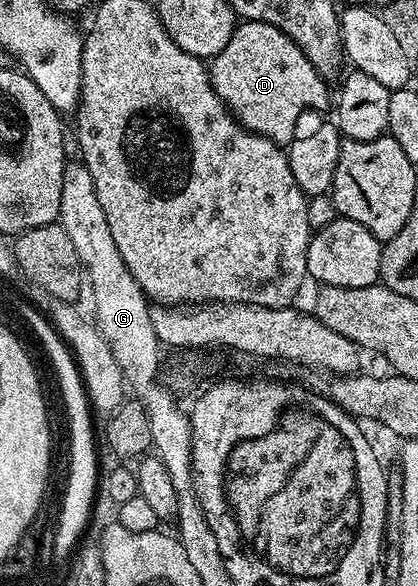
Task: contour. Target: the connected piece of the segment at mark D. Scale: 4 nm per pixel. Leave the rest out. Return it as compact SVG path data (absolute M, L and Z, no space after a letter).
M241 21L219 54L208 64L209 80L234 119L247 131L267 137L278 145L288 145L298 134L297 122L308 107L330 106L331 91L311 61L275 25Z

